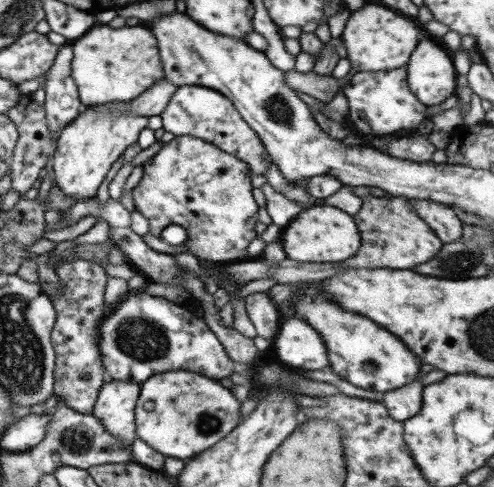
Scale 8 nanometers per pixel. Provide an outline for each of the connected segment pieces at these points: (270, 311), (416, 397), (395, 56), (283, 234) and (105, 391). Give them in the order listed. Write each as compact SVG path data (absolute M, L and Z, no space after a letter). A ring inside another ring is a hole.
M258 292L246 296L244 300L246 311L257 330L257 334L272 342L278 334L278 328L280 328L278 312L274 308L272 298L268 298L267 293Z
M418 382L400 386L396 390L384 393L381 400L389 415L397 422L404 423L420 412L422 406L422 386Z
M364 6L349 16L340 37L348 50L346 58L356 72L389 71L407 66L410 54L418 46L420 28L382 6Z
M332 206L308 208L298 214L279 234L288 258L300 262L342 262L352 258L360 248L361 236L352 216Z
M111 380L100 389L92 414L122 446L132 446L137 439L135 406L140 385L132 380Z

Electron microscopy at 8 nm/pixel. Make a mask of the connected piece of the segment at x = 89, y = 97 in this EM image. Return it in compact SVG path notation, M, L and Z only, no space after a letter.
M96 24L72 43L72 50L74 59L71 76L78 88L82 106L129 102L165 78L158 41L150 28L143 24L122 28Z

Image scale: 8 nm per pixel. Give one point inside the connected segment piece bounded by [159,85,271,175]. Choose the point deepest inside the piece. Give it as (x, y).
(194, 110)

